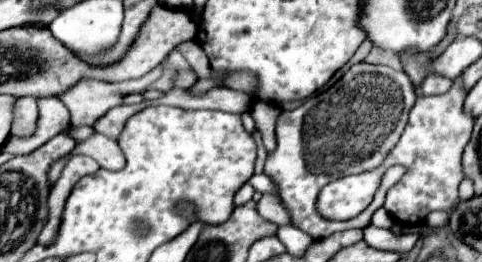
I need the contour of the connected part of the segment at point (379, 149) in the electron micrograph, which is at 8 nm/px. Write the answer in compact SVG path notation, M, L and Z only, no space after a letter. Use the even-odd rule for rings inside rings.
M359 63L353 65L349 75L339 83L317 93L317 97L309 97L301 107L281 111L277 119L277 149L267 157L265 175L279 187L279 195L291 211L295 227L303 229L313 239L325 239L337 231L365 229L371 223L371 215L383 206L387 191L376 191L371 207L351 221L323 219L315 211L315 199L325 183L345 175L371 171L381 165L391 147L397 145L417 99L411 87L413 83L403 71L385 65Z

